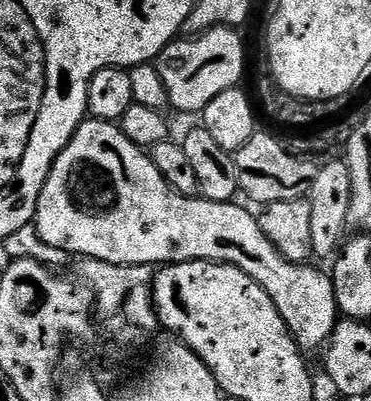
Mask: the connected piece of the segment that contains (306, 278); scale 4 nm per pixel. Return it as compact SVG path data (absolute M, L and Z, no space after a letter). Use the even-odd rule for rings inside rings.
M88 117L80 124L79 129L74 133L74 137L66 145L66 149L62 149L62 153L58 153L58 157L48 174L46 185L38 197L34 222L38 233L42 237L42 241L46 241L46 245L54 245L58 249L68 252L69 256L72 257L87 257L120 266L167 265L170 263L186 263L194 259L207 259L209 263L229 263L234 265L238 269L242 269L242 273L246 273L258 285L262 285L262 289L266 289L270 301L274 301L282 321L286 321L288 332L292 334L301 351L311 353L311 351L318 350L317 352L319 352L327 344L328 340L331 339L332 330L335 329L338 322L334 285L331 278L325 272L323 275L316 267L308 267L309 264L307 262L292 263L286 257L282 257L282 253L278 253L278 249L274 249L274 245L268 240L266 233L262 233L259 218L255 214L252 216L246 208L239 207L238 204L239 202L236 201L215 203L203 197L179 195L166 182L164 175L158 173L158 169L152 164L151 154L146 153L145 148L134 145L134 141L130 141L130 137L126 137L126 133L122 133L116 123L107 123L101 119Z

